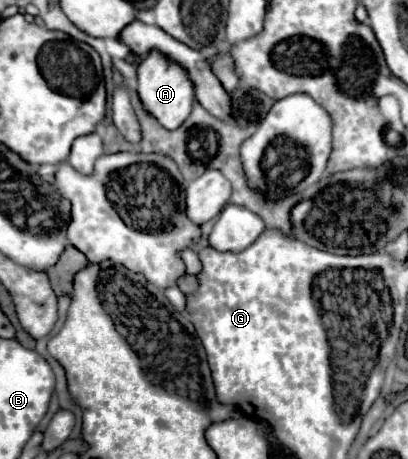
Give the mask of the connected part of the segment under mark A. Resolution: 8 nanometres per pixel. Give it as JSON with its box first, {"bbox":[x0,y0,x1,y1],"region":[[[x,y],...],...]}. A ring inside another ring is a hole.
{"bbox":[137,49,195,129],"region":[[[153,49],[149,53],[147,59],[141,61],[139,65],[139,81],[137,81],[137,93],[141,97],[141,103],[143,107],[159,119],[159,123],[167,129],[177,129],[181,127],[181,123],[189,117],[191,113],[191,107],[193,107],[193,101],[195,101],[195,91],[193,91],[193,83],[187,75],[187,71],[171,61],[169,57],[165,57],[161,51]]]}

